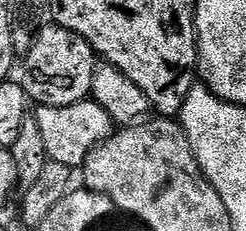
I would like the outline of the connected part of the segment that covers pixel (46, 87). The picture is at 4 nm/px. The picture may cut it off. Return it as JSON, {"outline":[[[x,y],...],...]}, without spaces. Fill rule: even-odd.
{"outline":[[[48,22],[40,33],[37,31],[23,60],[24,72],[28,77],[23,77],[22,83],[29,101],[37,105],[70,106],[91,97],[91,83],[98,57],[86,42],[86,38],[66,30],[61,24]]]}

